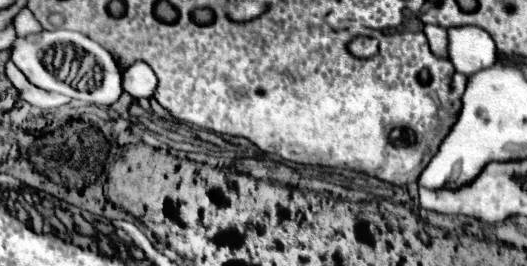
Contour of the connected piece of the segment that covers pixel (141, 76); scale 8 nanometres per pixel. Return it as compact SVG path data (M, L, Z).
M136 62L124 72L122 88L134 98L150 98L156 88L156 76L148 64Z

